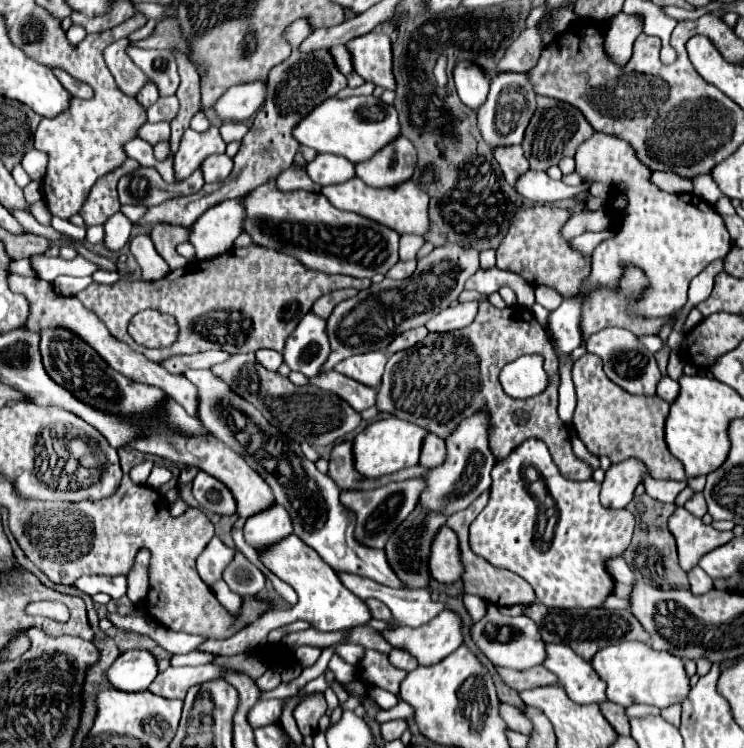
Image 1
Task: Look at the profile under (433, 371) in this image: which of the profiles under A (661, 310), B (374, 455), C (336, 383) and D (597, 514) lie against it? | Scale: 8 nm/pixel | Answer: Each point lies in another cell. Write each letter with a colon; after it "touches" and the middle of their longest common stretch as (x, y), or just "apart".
A: touches (553, 344)
B: touches (411, 421)
C: touches (375, 396)
D: touches (549, 455)

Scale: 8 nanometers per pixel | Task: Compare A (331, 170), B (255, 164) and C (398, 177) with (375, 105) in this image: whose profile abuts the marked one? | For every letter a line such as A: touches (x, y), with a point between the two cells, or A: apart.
A: touches (338, 155)
B: touches (305, 117)
C: touches (378, 151)

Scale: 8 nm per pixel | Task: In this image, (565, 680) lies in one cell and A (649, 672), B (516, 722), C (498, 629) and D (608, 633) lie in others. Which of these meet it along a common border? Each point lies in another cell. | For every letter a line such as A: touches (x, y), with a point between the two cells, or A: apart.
A: touches (601, 679)
B: apart
C: touches (545, 653)
D: touches (571, 649)

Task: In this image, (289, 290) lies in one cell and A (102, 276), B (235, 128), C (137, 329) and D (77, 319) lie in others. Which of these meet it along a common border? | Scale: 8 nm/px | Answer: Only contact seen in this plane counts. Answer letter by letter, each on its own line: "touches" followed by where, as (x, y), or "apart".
A: touches (106, 284)
B: apart
C: touches (159, 311)
D: touches (111, 333)

